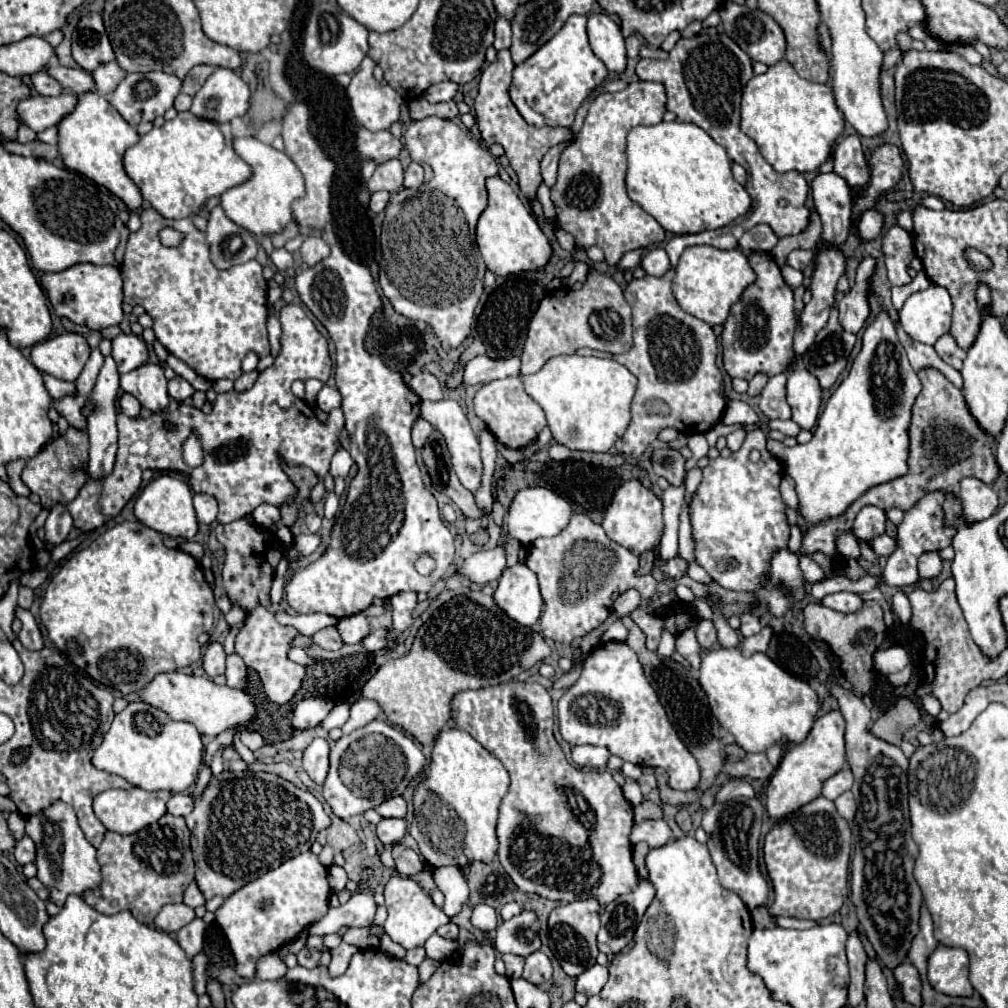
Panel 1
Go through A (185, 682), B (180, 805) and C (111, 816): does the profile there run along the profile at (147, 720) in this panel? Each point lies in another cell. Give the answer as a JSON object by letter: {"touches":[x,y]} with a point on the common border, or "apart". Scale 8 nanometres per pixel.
{"A":{"touches":[172,718]},"B":{"touches":[180,792]},"C":{"touches":[153,790]}}

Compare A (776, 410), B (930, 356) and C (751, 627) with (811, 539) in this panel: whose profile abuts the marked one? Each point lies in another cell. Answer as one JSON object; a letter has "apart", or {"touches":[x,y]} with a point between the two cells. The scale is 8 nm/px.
{"A":"apart","B":{"touches":[943,374]},"C":"apart"}

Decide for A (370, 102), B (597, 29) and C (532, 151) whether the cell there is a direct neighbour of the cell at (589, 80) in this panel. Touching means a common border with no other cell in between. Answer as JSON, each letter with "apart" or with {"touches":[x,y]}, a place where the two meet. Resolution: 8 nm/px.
{"A":"apart","B":{"touches":[592,49]},"C":{"touches":[520,113]}}

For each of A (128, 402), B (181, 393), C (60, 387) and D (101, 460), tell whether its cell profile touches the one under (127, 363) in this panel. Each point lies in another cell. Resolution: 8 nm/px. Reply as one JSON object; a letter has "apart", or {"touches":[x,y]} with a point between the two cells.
{"A":"apart","B":"apart","C":"apart","D":{"touches":[116,363]}}

